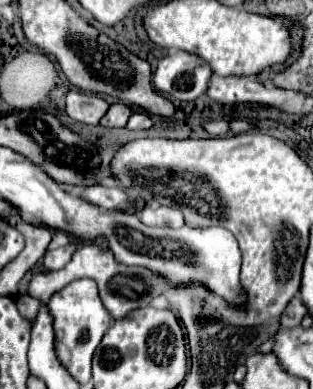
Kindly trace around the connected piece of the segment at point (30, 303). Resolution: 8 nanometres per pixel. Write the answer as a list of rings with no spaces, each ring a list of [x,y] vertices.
[[[22,295],[22,297],[16,297],[16,303],[18,303],[18,309],[24,317],[28,317],[30,321],[34,321],[36,313],[38,313],[38,307],[40,307],[40,301],[36,301],[34,297],[28,297],[28,295]]]

